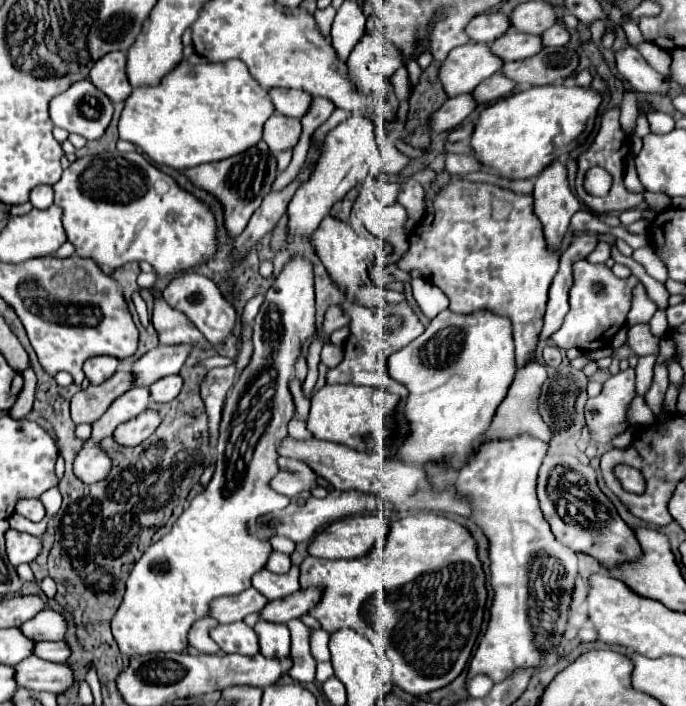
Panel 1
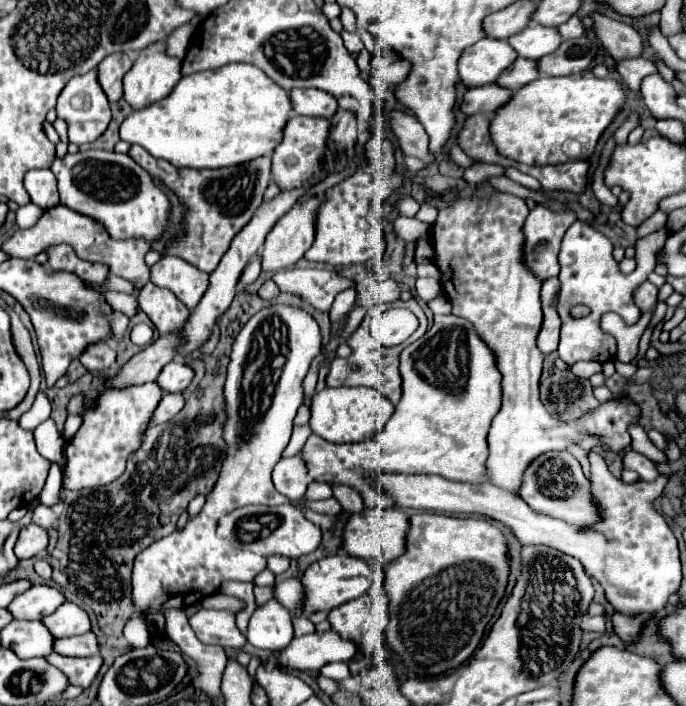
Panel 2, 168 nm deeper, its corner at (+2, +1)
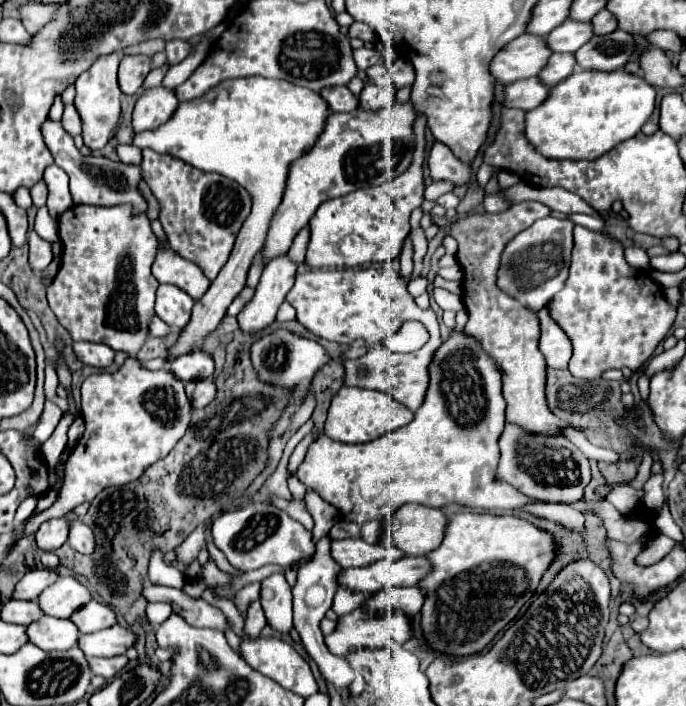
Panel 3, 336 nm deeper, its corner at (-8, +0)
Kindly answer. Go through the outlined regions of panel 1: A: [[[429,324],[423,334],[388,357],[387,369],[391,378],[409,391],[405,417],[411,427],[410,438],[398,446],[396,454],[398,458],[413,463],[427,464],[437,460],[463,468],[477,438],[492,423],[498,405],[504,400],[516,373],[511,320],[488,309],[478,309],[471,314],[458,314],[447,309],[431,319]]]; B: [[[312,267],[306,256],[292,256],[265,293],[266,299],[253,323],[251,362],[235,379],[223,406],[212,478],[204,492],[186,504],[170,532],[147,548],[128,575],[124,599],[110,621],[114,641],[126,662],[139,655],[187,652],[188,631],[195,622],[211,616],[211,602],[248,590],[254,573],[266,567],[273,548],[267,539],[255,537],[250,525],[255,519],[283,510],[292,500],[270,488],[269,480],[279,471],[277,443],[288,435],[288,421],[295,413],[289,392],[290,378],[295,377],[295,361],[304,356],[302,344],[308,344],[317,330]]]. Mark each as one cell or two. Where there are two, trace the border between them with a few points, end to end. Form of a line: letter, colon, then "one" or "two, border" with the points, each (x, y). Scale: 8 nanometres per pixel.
A: one
B: one

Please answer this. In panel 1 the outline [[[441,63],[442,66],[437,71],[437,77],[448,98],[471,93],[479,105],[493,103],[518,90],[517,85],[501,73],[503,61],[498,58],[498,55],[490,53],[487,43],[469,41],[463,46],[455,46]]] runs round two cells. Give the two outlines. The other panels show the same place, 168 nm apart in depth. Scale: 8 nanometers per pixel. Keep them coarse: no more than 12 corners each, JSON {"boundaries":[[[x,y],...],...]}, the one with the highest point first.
{"boundaries":[[[487,43],[455,46],[437,77],[448,98],[501,71]],[[498,71],[471,94],[479,105],[509,96],[517,85]]]}

